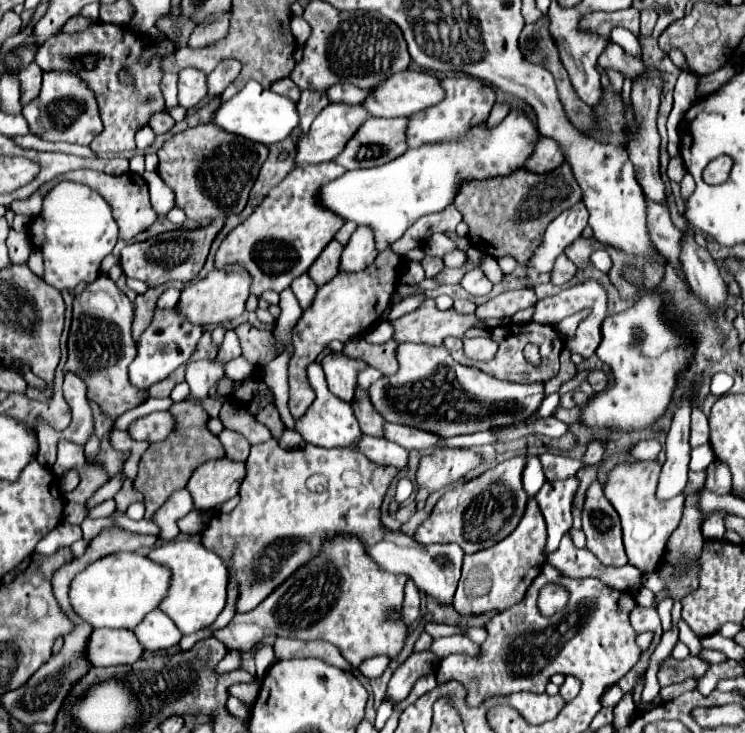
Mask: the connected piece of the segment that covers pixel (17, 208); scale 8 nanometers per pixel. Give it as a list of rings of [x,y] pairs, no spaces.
[[[46,184],[40,186],[30,198],[26,200],[16,200],[10,204],[10,208],[14,210],[14,214],[24,214],[24,216],[38,216],[40,210],[42,210],[42,200],[44,200],[44,194],[46,194]]]

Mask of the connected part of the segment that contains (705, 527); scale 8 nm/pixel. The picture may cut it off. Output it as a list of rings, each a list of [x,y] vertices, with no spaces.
[[[716,512],[710,514],[710,518],[706,518],[706,522],[702,524],[702,536],[706,540],[722,540],[724,532],[726,532],[726,516],[728,512]]]

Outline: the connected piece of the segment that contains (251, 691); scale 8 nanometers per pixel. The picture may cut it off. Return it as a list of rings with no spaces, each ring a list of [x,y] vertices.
[[[256,678],[254,682],[248,682],[248,684],[236,684],[230,688],[230,694],[240,698],[242,702],[246,704],[252,704],[256,698],[258,698],[258,690],[260,690],[260,680]]]

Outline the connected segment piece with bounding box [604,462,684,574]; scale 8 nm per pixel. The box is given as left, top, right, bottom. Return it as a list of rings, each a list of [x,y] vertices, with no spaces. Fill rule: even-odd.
[[[624,462],[614,466],[606,474],[604,482],[604,494],[612,502],[622,520],[624,546],[630,564],[640,568],[644,574],[652,572],[660,558],[664,556],[666,542],[670,534],[678,528],[684,510],[684,494],[678,494],[676,498],[670,500],[656,498],[660,468],[662,468],[660,462]]]

